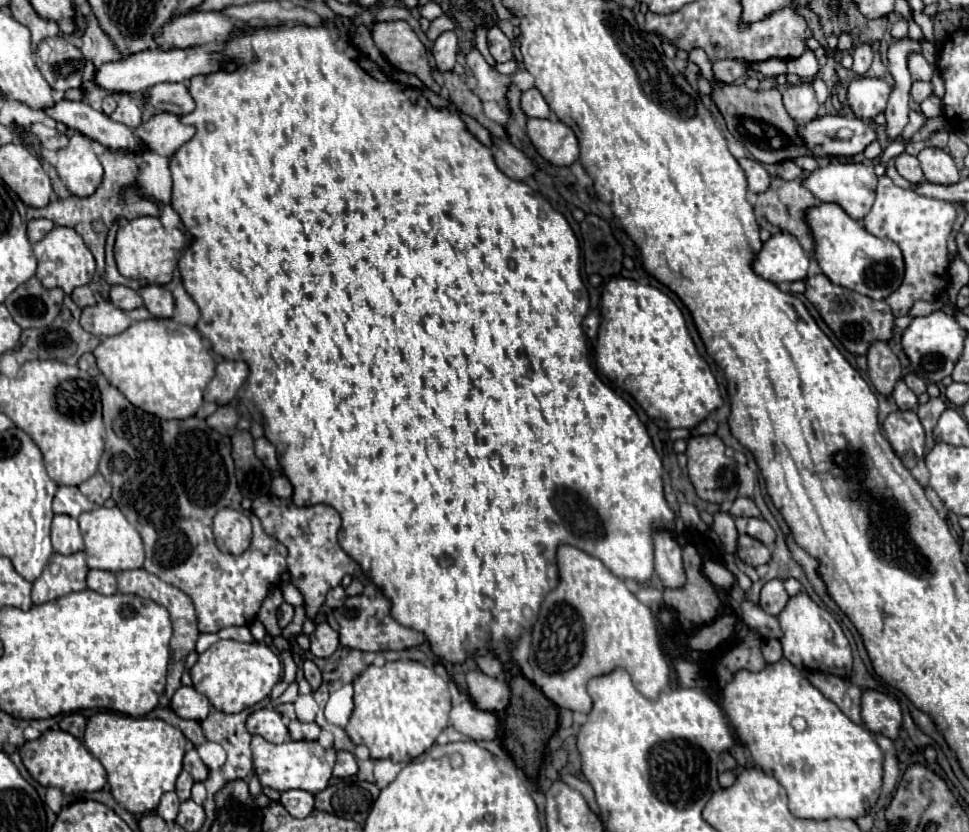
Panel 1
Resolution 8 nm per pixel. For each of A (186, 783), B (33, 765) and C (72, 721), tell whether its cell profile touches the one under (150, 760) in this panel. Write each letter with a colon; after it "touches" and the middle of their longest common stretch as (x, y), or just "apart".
A: touches (176, 780)
B: touches (97, 760)
C: touches (84, 730)

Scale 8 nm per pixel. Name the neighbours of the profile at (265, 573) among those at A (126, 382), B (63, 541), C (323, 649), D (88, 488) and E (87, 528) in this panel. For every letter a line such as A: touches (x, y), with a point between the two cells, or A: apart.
A: touches (138, 407)
B: apart
C: apart
D: touches (107, 480)
E: touches (137, 532)

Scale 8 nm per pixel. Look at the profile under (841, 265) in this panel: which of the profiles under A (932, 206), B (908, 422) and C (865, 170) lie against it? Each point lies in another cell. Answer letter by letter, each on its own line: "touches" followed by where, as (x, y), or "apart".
A: touches (897, 246)
B: apart
C: touches (841, 208)

